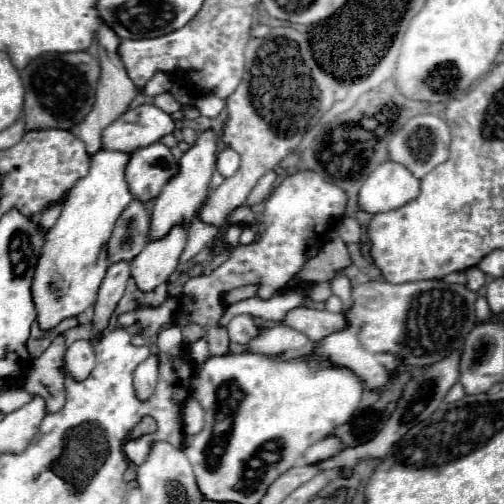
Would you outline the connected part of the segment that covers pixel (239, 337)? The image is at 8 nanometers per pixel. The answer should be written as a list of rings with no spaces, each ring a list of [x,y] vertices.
[[[237,315],[227,325],[229,339],[235,343],[243,343],[243,345],[249,343],[251,337],[255,337],[255,331],[257,331],[257,325],[251,315]]]

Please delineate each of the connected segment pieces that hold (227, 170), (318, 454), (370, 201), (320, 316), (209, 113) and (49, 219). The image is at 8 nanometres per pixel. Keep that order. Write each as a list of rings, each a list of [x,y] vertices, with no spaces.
[[[223,149],[219,155],[217,155],[217,171],[223,175],[223,177],[231,177],[237,169],[239,169],[239,155],[233,151],[233,149]]]
[[[329,435],[329,437],[325,437],[323,441],[317,441],[317,443],[313,443],[307,451],[305,451],[305,455],[303,455],[303,463],[315,463],[315,461],[321,461],[321,459],[327,459],[327,457],[331,457],[331,455],[335,455],[339,449],[341,449],[341,439],[339,437],[335,437],[335,435]]]
[[[381,163],[359,189],[359,209],[375,215],[399,209],[419,195],[419,179],[415,179],[403,165]]]
[[[295,307],[285,315],[283,325],[301,331],[311,341],[319,341],[319,339],[331,335],[331,331],[337,331],[339,327],[343,327],[343,315],[341,313],[329,313],[323,309]]]
[[[203,95],[203,97],[199,97],[199,99],[195,101],[195,107],[197,107],[197,109],[201,111],[201,115],[205,115],[205,117],[217,117],[219,111],[223,109],[223,105],[225,105],[225,101],[219,99],[219,97],[215,97],[215,95]]]
[[[63,201],[49,205],[49,207],[41,213],[39,223],[43,223],[43,229],[51,229],[51,227],[55,225],[55,221],[57,221],[59,215],[61,215],[61,209],[63,209]]]

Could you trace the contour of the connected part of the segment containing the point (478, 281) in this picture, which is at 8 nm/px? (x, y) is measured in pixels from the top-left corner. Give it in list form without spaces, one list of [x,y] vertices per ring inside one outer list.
[[[479,267],[467,269],[465,277],[467,277],[467,287],[471,287],[471,291],[479,291],[485,285],[485,273]]]

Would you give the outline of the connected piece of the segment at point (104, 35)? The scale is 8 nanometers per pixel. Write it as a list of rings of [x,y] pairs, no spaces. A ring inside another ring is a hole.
[[[101,27],[97,39],[99,39],[99,63],[101,63],[101,79],[97,85],[97,99],[95,99],[95,105],[93,105],[91,113],[87,115],[87,119],[83,119],[83,123],[79,123],[79,127],[75,127],[75,131],[73,131],[85,143],[89,157],[93,157],[95,153],[99,153],[103,149],[105,127],[109,127],[113,121],[117,121],[129,109],[129,103],[137,95],[137,87],[131,83],[131,79],[123,71],[121,59],[117,57],[119,37],[113,31],[107,31],[107,27]]]

